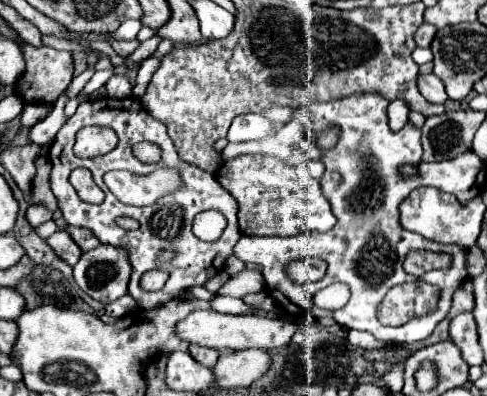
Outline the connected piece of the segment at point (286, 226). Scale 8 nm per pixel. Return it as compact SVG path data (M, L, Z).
M239 155L217 171L217 181L237 199L237 217L243 235L293 237L305 231L329 231L335 225L335 215L321 193L319 181L305 173L307 162L287 167L275 157Z

